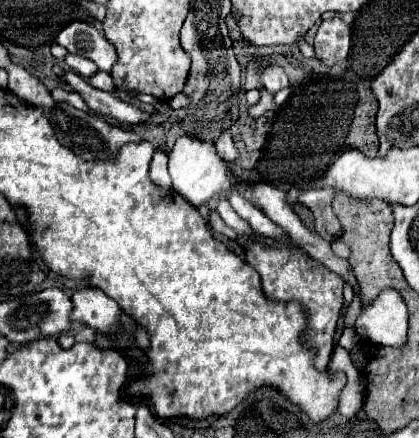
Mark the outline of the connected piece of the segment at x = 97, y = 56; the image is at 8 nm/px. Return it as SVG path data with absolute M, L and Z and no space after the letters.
M72 22L68 28L64 28L64 32L60 32L56 42L72 54L94 60L98 68L108 74L118 60L112 44L108 44L108 40L86 22Z

